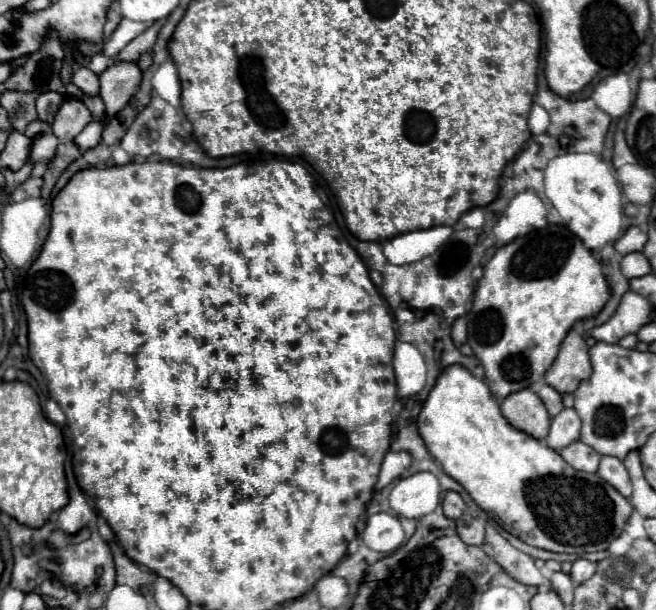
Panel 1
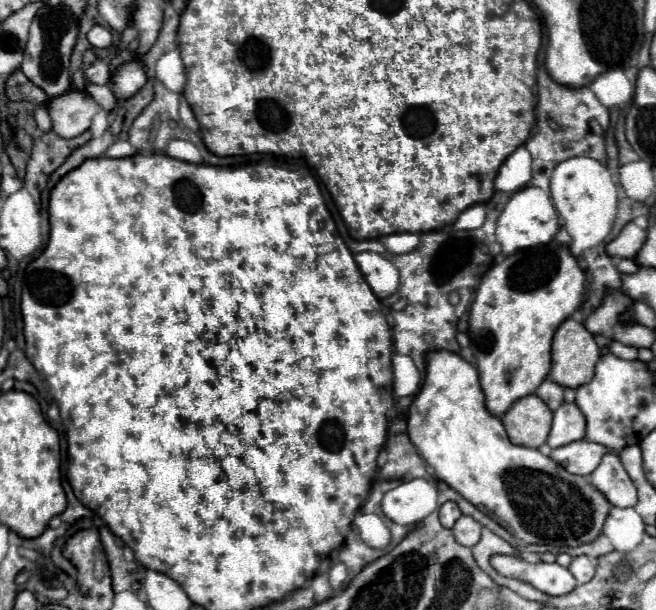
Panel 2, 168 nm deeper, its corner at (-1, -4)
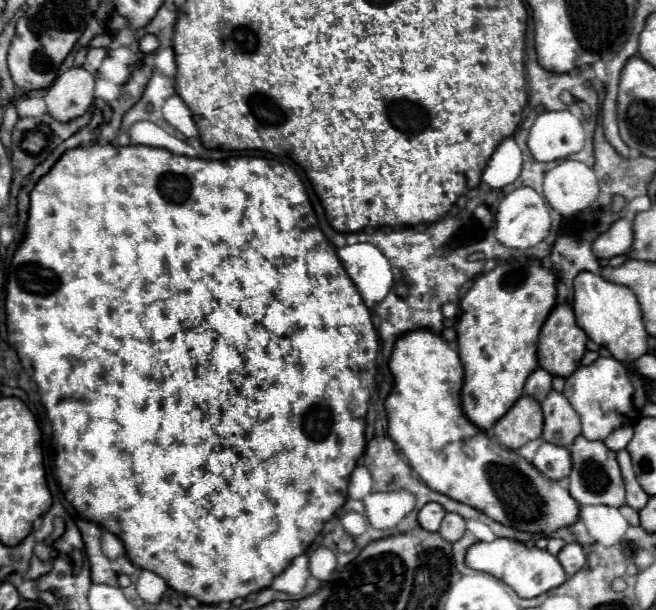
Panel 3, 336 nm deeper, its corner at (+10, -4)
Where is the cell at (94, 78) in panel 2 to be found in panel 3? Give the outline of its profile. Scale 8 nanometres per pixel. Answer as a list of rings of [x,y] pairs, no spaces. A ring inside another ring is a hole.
[[[91,48],[87,52],[87,60],[85,60],[83,68],[89,70],[89,72],[97,72],[99,66],[101,66],[101,62],[105,60],[105,56],[107,56],[107,48]]]

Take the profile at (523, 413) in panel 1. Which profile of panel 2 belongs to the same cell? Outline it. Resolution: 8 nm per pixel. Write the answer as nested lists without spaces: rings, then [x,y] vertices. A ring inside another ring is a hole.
[[[530,394],[516,400],[516,404],[512,404],[512,408],[502,414],[500,420],[512,444],[538,448],[548,438],[552,412],[536,394]]]

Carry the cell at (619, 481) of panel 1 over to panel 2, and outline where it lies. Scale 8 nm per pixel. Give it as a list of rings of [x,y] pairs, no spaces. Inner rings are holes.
[[[610,452],[602,458],[600,466],[590,474],[590,482],[608,498],[612,506],[636,506],[636,488],[616,454]]]

